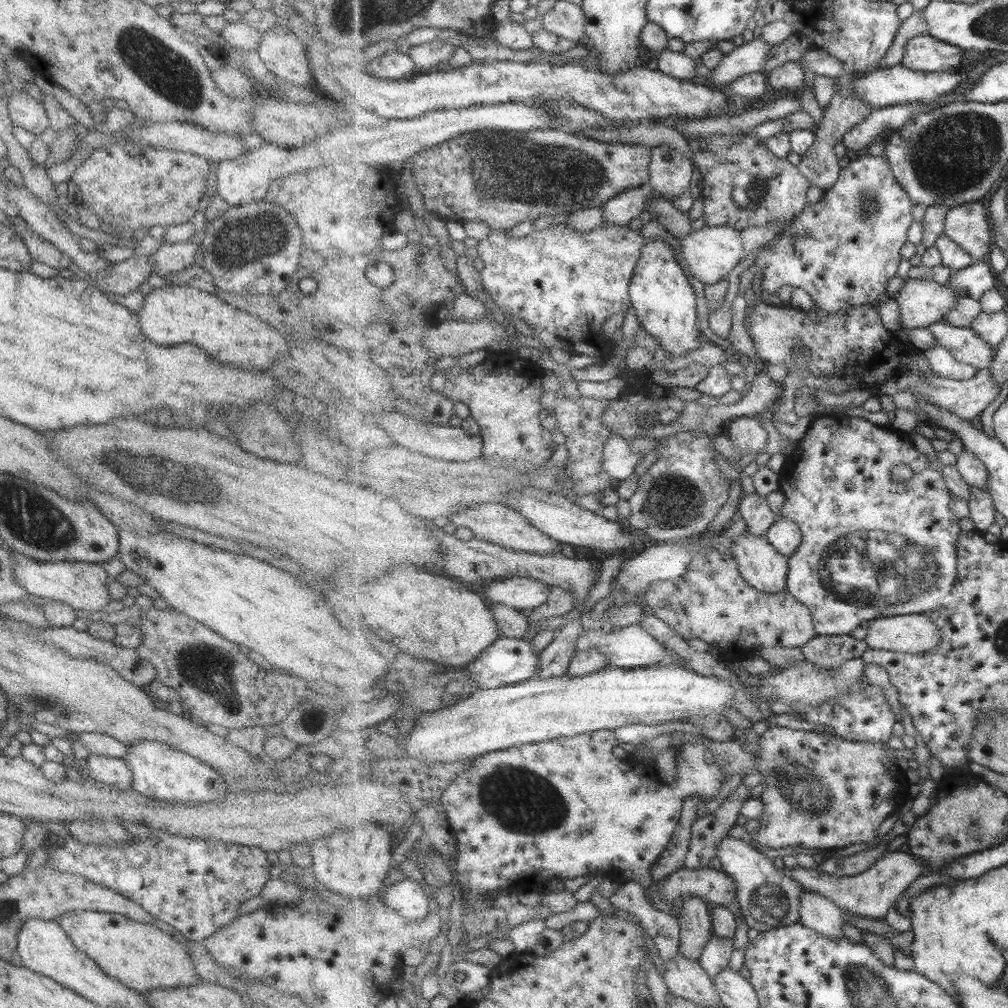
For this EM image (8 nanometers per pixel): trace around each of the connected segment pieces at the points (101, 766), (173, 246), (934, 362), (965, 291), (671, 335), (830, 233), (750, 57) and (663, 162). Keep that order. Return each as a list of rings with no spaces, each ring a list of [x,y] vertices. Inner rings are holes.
[[[89,755],[82,761],[88,776],[103,786],[127,791],[132,786],[132,774],[121,758]]]
[[[199,235],[182,242],[162,242],[156,252],[149,256],[152,260],[150,274],[162,277],[169,273],[178,273],[194,264],[195,254],[199,252]]]
[[[936,344],[933,348],[925,350],[925,355],[931,363],[931,370],[943,378],[955,380],[969,380],[978,373],[978,367],[971,363],[961,362],[944,346]]]
[[[978,260],[969,268],[953,271],[949,286],[960,296],[980,301],[986,292],[995,289],[995,272],[989,263]]]
[[[647,239],[630,286],[630,297],[642,328],[655,336],[669,354],[686,357],[706,340],[699,330],[697,294],[675,259],[673,248],[663,241]]]
[[[869,154],[858,157],[855,161],[848,164],[839,175],[839,180],[835,186],[824,192],[823,198],[814,204],[808,204],[807,208],[801,216],[798,216],[782,233],[776,234],[774,239],[770,242],[769,247],[762,247],[761,251],[756,256],[756,266],[763,274],[763,290],[768,293],[777,292],[781,286],[794,286],[795,288],[802,288],[816,302],[818,306],[822,307],[822,311],[827,314],[837,314],[838,312],[847,312],[853,306],[865,306],[869,304],[876,304],[879,296],[887,290],[887,284],[891,278],[898,276],[898,268],[901,261],[901,248],[907,242],[907,232],[913,224],[913,204],[914,201],[911,196],[895,179],[894,171],[891,170],[890,162],[883,154],[873,157]]]
[[[760,39],[737,47],[725,55],[721,64],[712,70],[711,86],[729,87],[735,80],[746,75],[762,73],[771,50],[773,47]]]
[[[661,143],[652,151],[649,185],[657,194],[670,201],[675,200],[685,190],[689,190],[695,167],[681,152],[677,152],[669,144]]]

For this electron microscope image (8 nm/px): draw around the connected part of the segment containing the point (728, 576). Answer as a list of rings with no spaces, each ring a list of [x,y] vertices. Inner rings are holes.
[[[714,549],[707,554],[699,555],[699,558],[693,558],[683,576],[654,583],[644,596],[646,604],[652,609],[654,615],[666,622],[687,641],[691,642],[693,638],[699,638],[709,646],[711,644],[719,646],[722,649],[722,661],[742,662],[753,656],[755,650],[769,646],[799,648],[805,646],[818,634],[814,627],[812,610],[799,602],[791,592],[785,589],[777,594],[767,594],[756,590],[743,578],[735,558]]]

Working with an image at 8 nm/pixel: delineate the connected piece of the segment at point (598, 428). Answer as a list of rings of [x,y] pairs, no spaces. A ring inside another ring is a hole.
[[[562,398],[556,400],[557,414],[555,418],[559,422],[559,430],[566,437],[565,447],[568,450],[566,470],[578,496],[598,494],[602,490],[613,489],[611,487],[611,475],[605,469],[605,448],[607,439],[613,434],[610,428],[602,423],[603,411],[609,406],[610,400],[579,398]]]

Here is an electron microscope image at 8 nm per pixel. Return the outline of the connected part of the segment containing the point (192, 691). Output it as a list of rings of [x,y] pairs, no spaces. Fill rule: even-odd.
[[[147,608],[141,610],[140,618],[134,624],[141,635],[140,644],[134,648],[139,657],[147,660],[155,669],[157,681],[160,685],[175,689],[180,696],[179,702],[184,712],[201,724],[211,723],[235,729],[244,726],[261,726],[263,722],[279,722],[295,705],[307,700],[309,688],[299,678],[287,677],[287,674],[278,674],[259,668],[247,656],[239,651],[237,644],[217,636],[200,622],[189,618],[179,611],[158,610]]]

